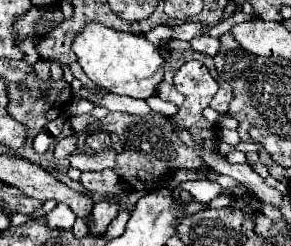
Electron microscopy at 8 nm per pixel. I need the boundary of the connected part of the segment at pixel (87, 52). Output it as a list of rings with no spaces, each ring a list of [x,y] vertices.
[[[98,21],[84,27],[84,31],[74,39],[72,51],[76,53],[86,77],[98,87],[116,95],[148,99],[156,93],[160,81],[164,79],[164,59],[156,45],[148,43],[142,35],[120,33],[100,25]]]

